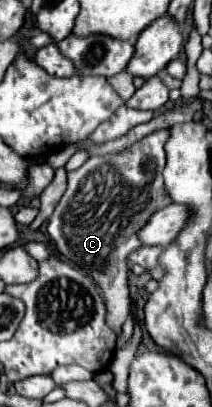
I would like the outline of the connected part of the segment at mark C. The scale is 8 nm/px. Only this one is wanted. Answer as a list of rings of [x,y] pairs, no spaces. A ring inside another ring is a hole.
[[[155,131],[121,155],[107,159],[109,167],[103,167],[103,161],[85,161],[77,171],[69,173],[67,191],[59,199],[49,219],[47,231],[57,251],[81,267],[97,283],[107,303],[107,325],[111,325],[117,333],[121,331],[131,307],[127,287],[127,257],[141,247],[137,231],[155,211],[163,209],[171,201],[165,193],[161,177],[165,167],[163,147],[167,139],[169,131]],[[117,267],[121,267],[121,271],[115,271]]]

